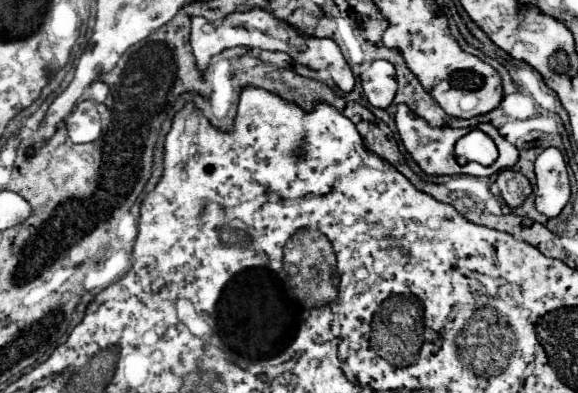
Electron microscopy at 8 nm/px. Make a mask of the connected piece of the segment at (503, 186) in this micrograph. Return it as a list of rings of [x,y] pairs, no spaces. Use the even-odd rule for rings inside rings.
[[[502,169],[498,173],[498,179],[496,179],[496,185],[500,189],[500,195],[502,199],[510,205],[510,207],[518,207],[524,203],[524,199],[532,193],[532,187],[528,183],[528,179],[514,171],[514,169]]]

